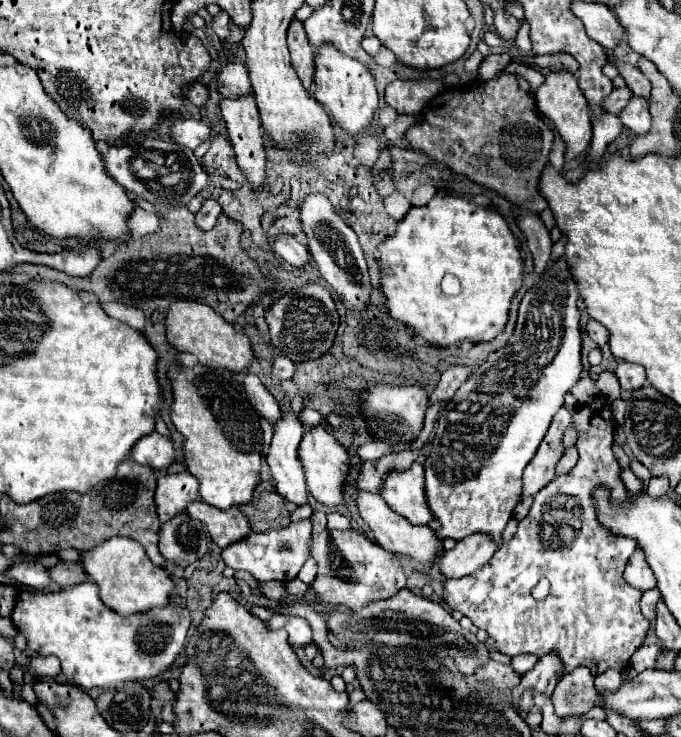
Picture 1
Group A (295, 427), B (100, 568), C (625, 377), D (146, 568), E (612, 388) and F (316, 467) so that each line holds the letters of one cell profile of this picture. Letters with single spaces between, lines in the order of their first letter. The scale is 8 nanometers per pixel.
A
B D
C
E
F

